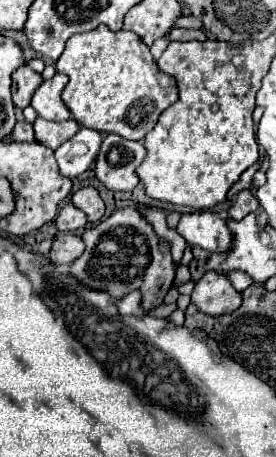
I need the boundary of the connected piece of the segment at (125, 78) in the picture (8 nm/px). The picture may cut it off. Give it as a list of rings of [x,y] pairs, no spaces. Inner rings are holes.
[[[104,24],[92,32],[72,36],[56,62],[56,70],[70,78],[62,100],[78,124],[104,134],[114,132],[128,140],[142,140],[164,108],[178,100],[174,78],[160,72],[148,46],[134,32],[112,32]]]

